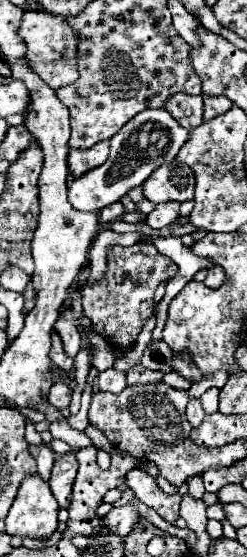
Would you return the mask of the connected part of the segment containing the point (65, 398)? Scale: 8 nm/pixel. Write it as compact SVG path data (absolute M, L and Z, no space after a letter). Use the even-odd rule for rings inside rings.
M55 383L49 391L49 403L57 409L65 409L71 403L71 389L65 383Z

